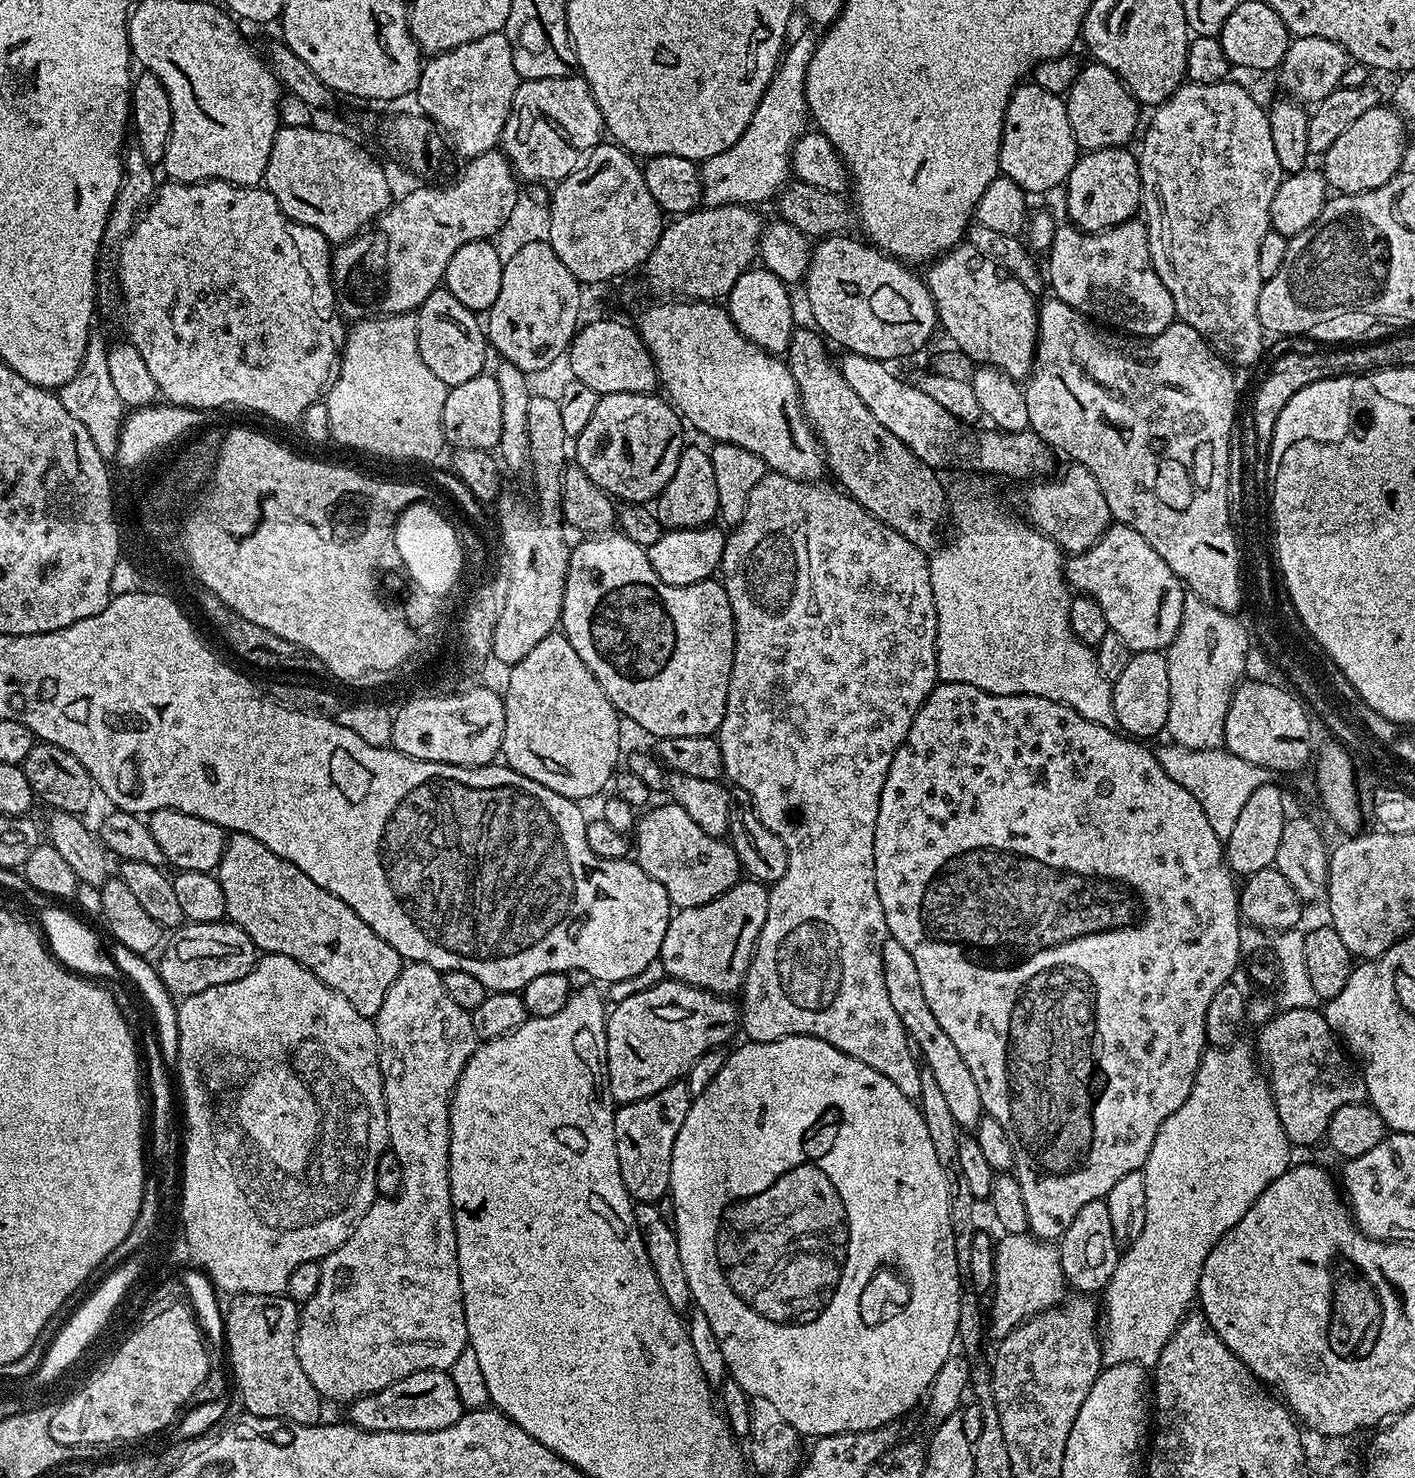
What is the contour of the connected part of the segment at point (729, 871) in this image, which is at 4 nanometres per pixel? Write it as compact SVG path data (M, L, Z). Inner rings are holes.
M665 802L649 807L636 821L634 859L650 878L662 882L670 902L677 909L702 906L730 890L741 879L740 859L731 843L706 834L682 806Z

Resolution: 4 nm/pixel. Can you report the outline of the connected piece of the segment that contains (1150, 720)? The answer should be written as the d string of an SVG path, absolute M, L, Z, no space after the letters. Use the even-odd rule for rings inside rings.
M1163 651L1137 652L1126 662L1122 678L1112 685L1112 709L1121 733L1132 738L1148 738L1163 733L1170 714L1170 674L1168 658Z

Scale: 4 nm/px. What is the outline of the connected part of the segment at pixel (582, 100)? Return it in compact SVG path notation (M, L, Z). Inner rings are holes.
M583 76L521 80L499 147L521 181L552 186L567 178L584 161L601 143L605 132L602 110L598 110L598 102L594 102L594 94Z

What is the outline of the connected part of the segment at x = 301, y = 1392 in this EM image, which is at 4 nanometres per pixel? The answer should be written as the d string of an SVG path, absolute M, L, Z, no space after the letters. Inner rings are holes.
M241 1292L227 1301L224 1312L224 1344L232 1363L230 1376L240 1391L243 1411L249 1416L265 1416L293 1424L321 1423L322 1397L306 1378L296 1353L300 1308L287 1294L267 1296Z

